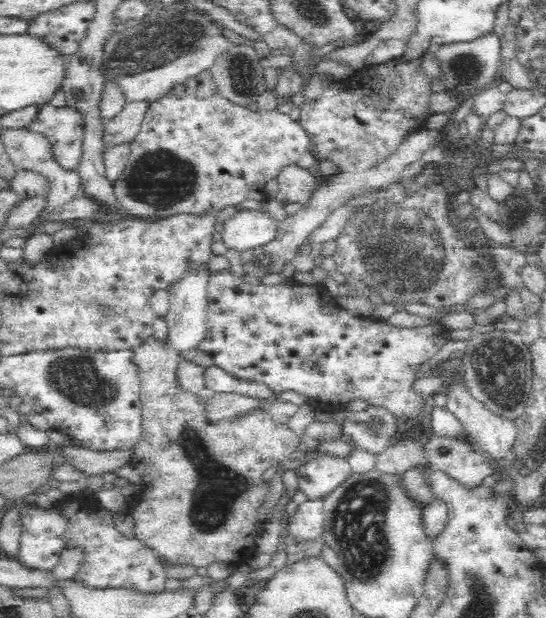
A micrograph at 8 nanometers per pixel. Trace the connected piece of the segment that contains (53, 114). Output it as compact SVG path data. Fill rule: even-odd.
M44 103L29 127L50 139L56 161L64 169L77 167L83 153L82 116L74 108Z

